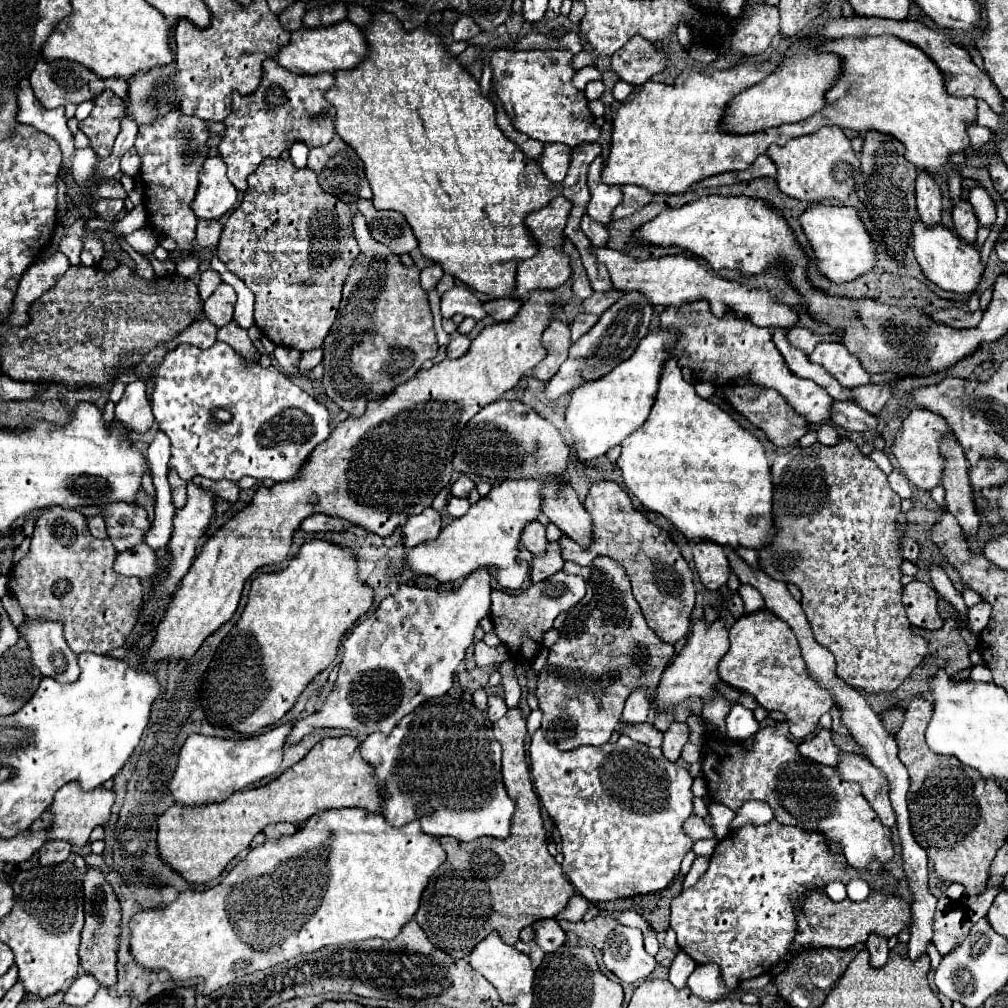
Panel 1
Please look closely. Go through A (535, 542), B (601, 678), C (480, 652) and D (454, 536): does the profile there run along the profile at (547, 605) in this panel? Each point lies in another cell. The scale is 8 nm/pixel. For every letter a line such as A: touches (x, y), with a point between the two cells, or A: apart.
A: apart
B: touches (585, 587)
C: touches (506, 648)
D: touches (511, 589)

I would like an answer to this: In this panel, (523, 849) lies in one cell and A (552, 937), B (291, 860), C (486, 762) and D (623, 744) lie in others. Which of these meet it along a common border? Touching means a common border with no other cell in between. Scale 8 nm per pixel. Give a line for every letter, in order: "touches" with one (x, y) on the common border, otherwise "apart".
A: touches (541, 919)
B: touches (431, 875)
C: touches (506, 793)
D: touches (533, 782)

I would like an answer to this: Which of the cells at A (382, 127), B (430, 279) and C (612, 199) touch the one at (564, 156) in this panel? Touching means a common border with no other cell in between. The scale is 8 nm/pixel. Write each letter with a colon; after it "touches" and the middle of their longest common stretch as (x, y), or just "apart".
A: touches (546, 175)
B: apart
C: apart

